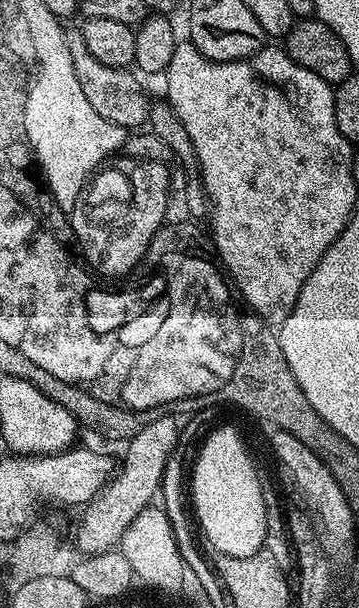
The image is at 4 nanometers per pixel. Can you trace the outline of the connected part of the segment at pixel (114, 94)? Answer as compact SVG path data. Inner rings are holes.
M81 28L64 31L64 49L70 53L74 63L75 76L82 86L86 101L97 110L98 115L105 117L112 124L123 127L126 131L139 130L149 122L151 102L148 101L144 89L137 78L139 76L127 68L102 64L89 51L84 32Z

